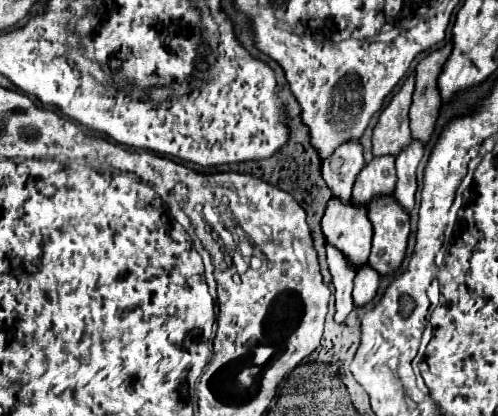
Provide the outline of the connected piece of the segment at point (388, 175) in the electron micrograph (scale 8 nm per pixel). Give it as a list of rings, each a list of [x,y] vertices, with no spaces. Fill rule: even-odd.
[[[374,157],[364,165],[356,177],[352,199],[360,205],[368,205],[374,195],[390,195],[396,185],[394,157]]]

